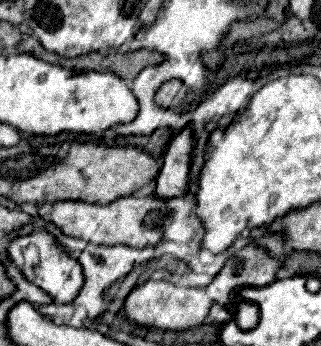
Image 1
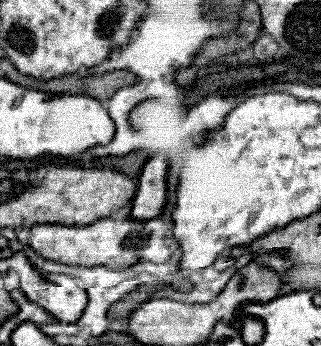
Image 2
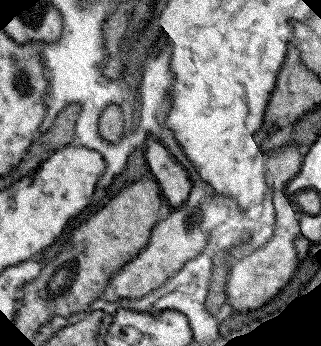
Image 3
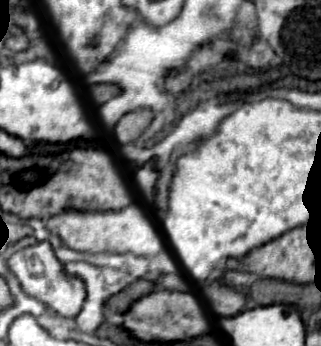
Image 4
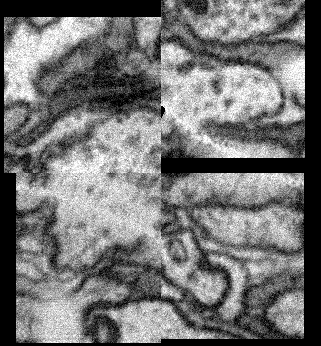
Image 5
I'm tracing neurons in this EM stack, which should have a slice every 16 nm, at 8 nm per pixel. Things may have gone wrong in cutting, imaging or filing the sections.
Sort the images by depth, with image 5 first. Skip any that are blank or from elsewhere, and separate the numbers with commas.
5, 4, 3, 2, 1

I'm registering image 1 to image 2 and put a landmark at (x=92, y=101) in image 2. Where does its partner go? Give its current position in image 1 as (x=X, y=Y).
(x=116, y=78)

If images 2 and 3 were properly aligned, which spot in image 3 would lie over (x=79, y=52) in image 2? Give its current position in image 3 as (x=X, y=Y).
(x=21, y=124)

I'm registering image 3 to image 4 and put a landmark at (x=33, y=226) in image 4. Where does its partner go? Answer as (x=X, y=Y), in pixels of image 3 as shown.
(x=98, y=307)

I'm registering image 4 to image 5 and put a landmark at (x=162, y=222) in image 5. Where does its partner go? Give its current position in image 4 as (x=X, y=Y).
(x=16, y=236)

